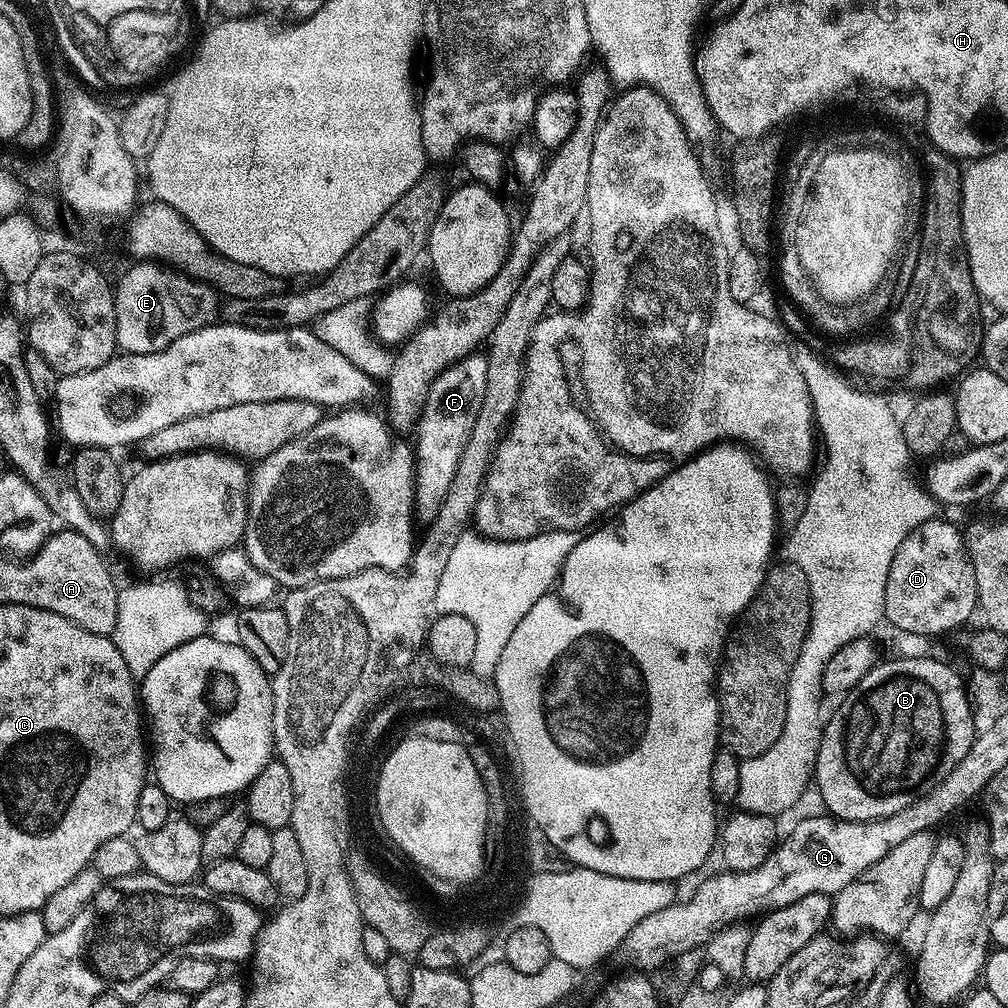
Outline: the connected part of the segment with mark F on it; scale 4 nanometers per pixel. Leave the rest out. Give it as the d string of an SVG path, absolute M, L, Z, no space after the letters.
M473 354L454 362L442 370L442 374L430 386L430 394L426 394L420 420L414 429L414 516L417 521L435 520L438 506L442 506L446 498L446 490L450 490L450 482L454 482L462 450L466 450L478 410L482 410L487 361L487 355Z

